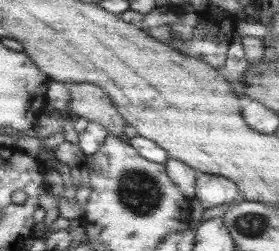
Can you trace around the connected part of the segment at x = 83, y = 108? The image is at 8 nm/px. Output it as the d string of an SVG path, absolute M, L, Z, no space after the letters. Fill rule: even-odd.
M77 83L71 85L73 101L71 111L73 117L85 117L89 123L105 125L107 133L113 137L123 139L125 133L125 119L119 115L117 107L111 103L111 97L103 87L97 87L93 83Z

